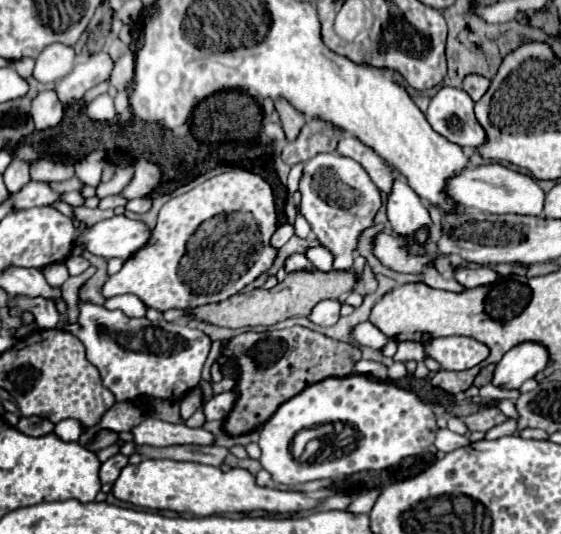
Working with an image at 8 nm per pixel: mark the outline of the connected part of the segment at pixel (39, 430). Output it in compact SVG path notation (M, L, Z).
M30 416L30 418L20 418L16 428L28 436L44 436L54 432L54 424L42 416Z

